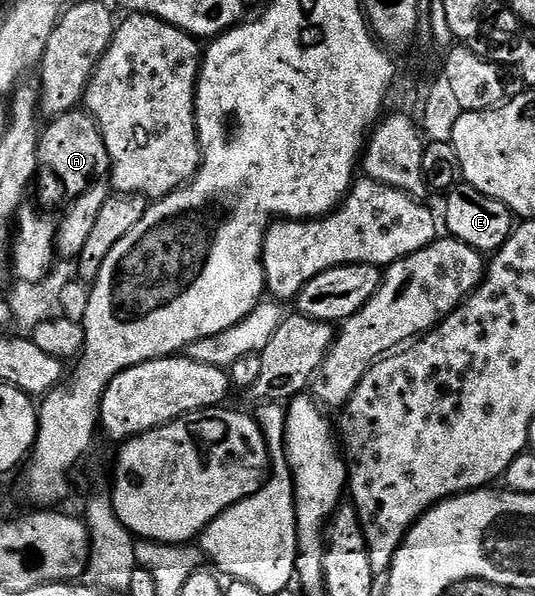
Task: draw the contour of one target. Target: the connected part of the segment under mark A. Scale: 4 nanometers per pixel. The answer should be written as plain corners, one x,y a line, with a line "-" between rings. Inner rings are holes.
76,109
61,117
50,120
42,128
39,136
39,170
33,180
33,195
39,198
38,206
66,208
71,200
76,199
89,185
100,182
110,172
111,162
105,149
105,141
99,132
99,123
86,110

